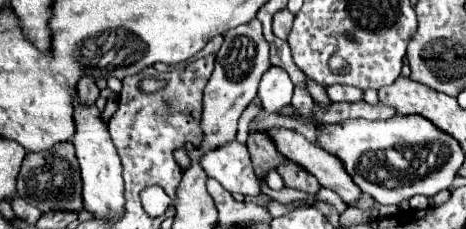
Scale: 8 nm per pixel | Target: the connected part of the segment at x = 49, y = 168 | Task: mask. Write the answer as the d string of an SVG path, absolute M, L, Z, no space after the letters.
M72 142L56 144L46 152L28 152L24 156L20 174L18 174L18 196L24 198L28 204L34 204L42 212L50 210L82 210L82 180L80 180L80 166L76 160L76 152Z

